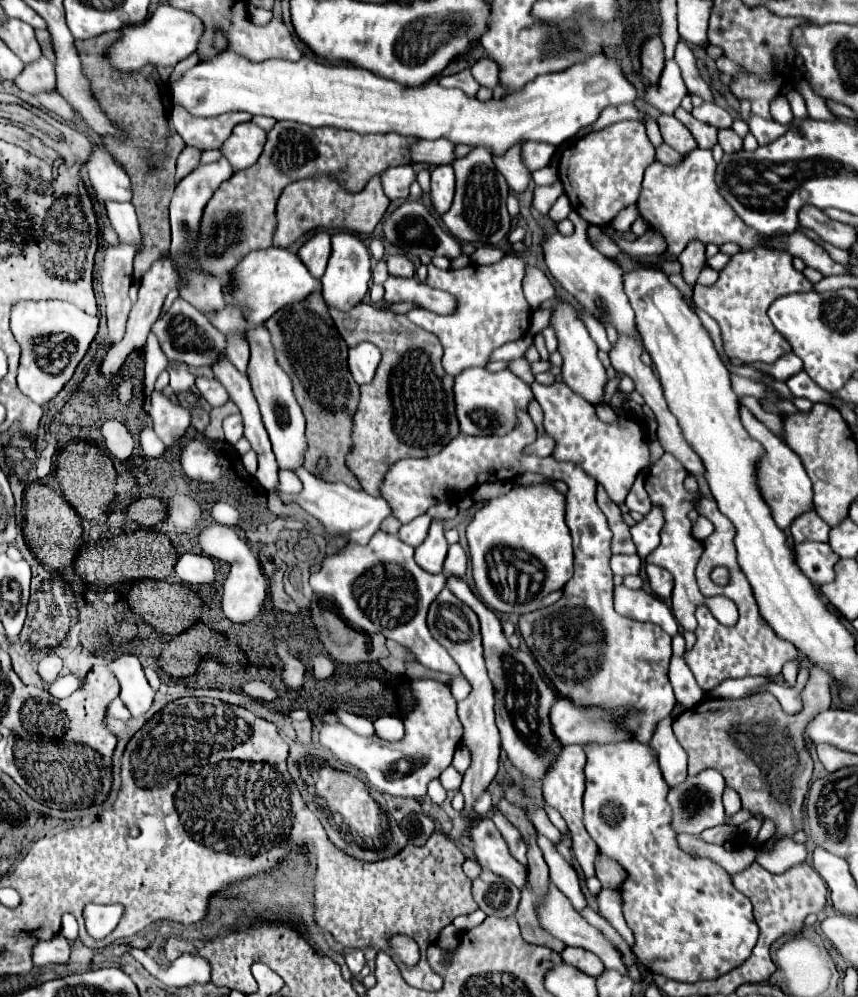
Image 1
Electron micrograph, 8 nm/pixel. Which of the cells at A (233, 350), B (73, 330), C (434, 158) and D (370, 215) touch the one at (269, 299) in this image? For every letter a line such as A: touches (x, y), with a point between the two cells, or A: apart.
A: apart
B: apart
C: apart
D: touches (279, 246)

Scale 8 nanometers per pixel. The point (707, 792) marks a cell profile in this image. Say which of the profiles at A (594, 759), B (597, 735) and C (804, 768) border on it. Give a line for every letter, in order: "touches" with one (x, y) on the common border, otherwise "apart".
A: touches (672, 813)
B: apart
C: touches (713, 769)

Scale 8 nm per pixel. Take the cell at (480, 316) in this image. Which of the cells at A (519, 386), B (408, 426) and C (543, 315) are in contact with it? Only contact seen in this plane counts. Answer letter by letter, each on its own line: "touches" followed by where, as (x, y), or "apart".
A: touches (468, 367)
B: touches (438, 340)
C: touches (529, 320)

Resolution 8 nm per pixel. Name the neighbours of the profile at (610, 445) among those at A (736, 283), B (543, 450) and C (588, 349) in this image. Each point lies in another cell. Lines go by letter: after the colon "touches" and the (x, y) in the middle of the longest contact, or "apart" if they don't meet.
A: apart
B: touches (555, 441)
C: touches (578, 394)

